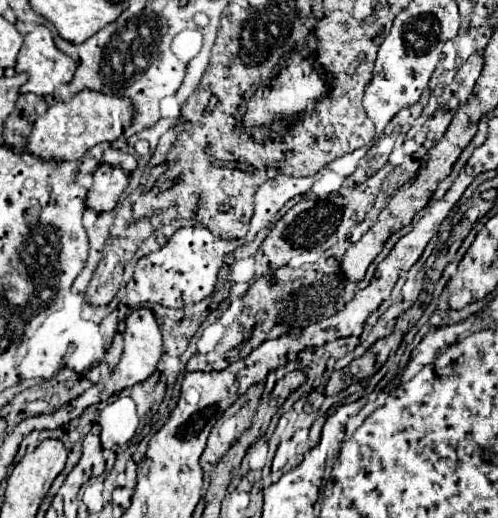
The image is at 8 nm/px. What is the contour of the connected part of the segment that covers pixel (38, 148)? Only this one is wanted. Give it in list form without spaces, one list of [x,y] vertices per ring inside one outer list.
[[[83,90],[75,94],[69,104],[57,102],[35,120],[33,130],[27,136],[25,150],[37,160],[77,160],[95,144],[117,140],[123,128],[127,128],[129,124],[131,102],[127,102],[127,98],[115,98],[111,94],[95,94],[91,90]]]

